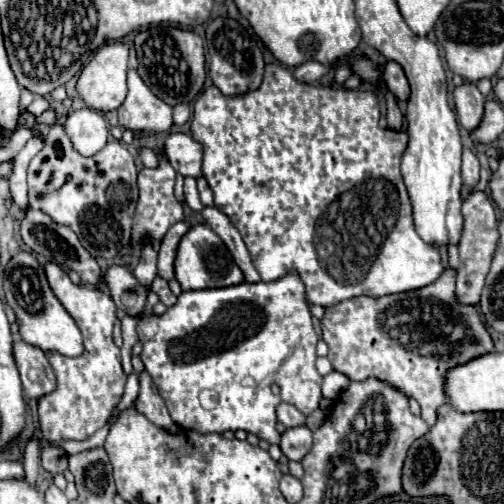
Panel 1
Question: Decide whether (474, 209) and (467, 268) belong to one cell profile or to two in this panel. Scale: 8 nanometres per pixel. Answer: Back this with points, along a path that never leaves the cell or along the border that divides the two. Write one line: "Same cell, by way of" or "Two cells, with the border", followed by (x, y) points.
Same cell, by way of (467, 239)

